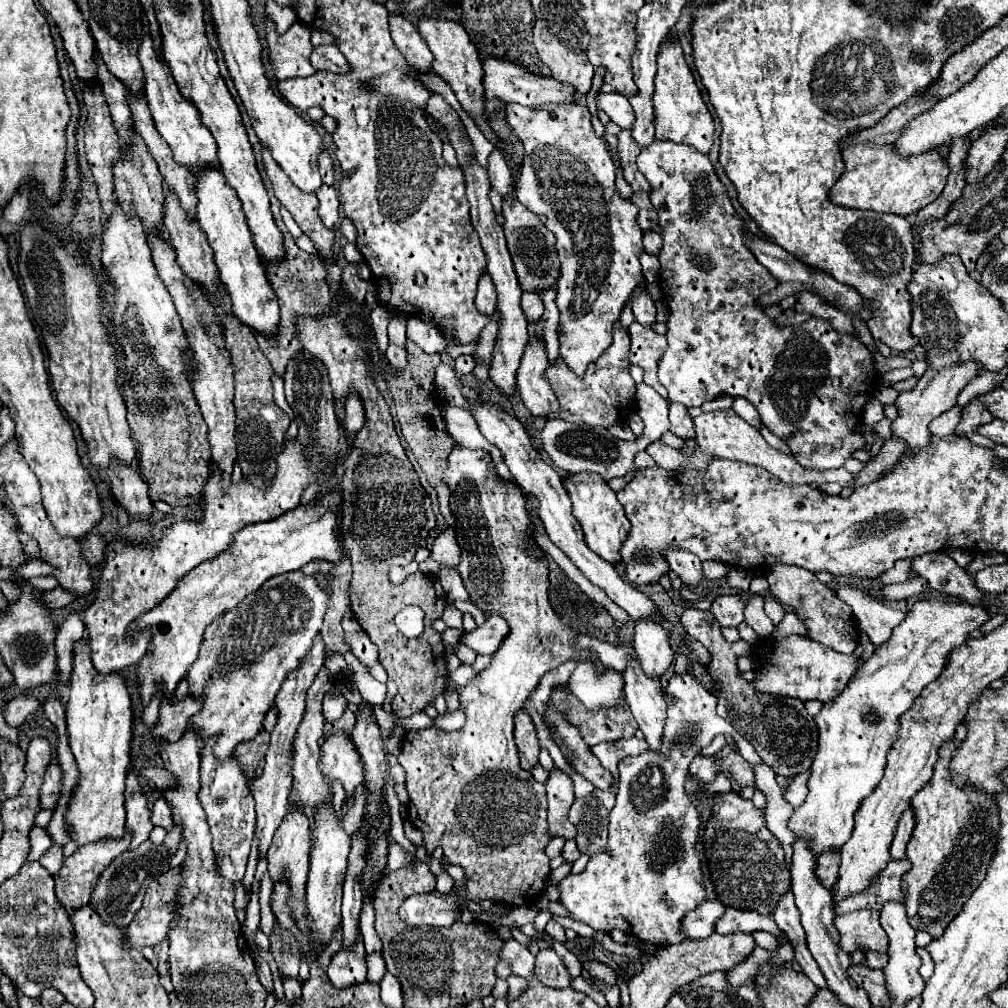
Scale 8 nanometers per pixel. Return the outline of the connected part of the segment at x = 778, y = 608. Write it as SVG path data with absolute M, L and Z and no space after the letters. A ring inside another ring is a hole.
M772 596L765 597L764 611L766 615L775 623L775 626L777 623L780 623L786 613L784 606L777 600L773 599Z

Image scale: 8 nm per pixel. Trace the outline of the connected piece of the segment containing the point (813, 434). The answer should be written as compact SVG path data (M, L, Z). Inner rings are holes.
M653 139L653 143L643 147L643 151L639 153L637 167L639 167L639 171L645 175L645 179L651 185L651 203L653 203L653 207L659 213L659 225L663 229L663 233L661 233L663 247L661 247L661 253L659 253L659 263L661 263L659 283L661 283L663 293L665 293L663 299L665 299L665 303L669 307L669 319L667 319L667 325L669 325L669 331L667 331L669 347L667 347L665 355L659 361L659 381L669 391L667 399L671 403L681 403L685 407L699 407L699 405L703 405L703 401L713 401L713 399L717 399L721 395L743 397L743 399L747 399L757 409L761 421L769 427L769 431L775 433L777 437L781 437L789 445L789 449L791 449L793 457L799 461L799 465L803 465L805 469L815 469L815 471L843 467L843 463L855 451L859 451L859 449L863 449L867 445L867 439L857 429L857 425L861 425L861 421L863 421L863 407L867 405L867 401L873 397L873 393L877 389L877 369L875 369L875 361L873 361L869 349L857 337L835 331L833 325L827 319L812 317L805 322L806 325L795 325L795 327L783 327L781 329L769 317L765 317L765 313L761 309L757 309L755 299L761 293L767 293L767 291L775 289L777 279L763 265L759 265L757 259L751 255L751 251L745 247L745 243L743 243L743 227L745 225L739 219L739 215L735 213L729 197L725 195L727 189L717 179L717 175L713 171L713 165L711 165L707 155L695 151L695 147L685 145L685 143L673 143L673 141L667 141L667 139ZM821 327L823 327L823 333L817 333L817 329Z

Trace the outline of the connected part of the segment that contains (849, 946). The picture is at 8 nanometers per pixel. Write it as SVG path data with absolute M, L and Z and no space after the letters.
M853 911L835 917L835 927L841 933L841 947L853 953L857 947L885 953L889 947L887 933L879 923L877 911Z

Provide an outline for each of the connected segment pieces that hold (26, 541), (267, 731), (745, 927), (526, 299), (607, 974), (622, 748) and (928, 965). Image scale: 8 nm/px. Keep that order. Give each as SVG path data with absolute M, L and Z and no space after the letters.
M17 527L17 537L21 541L21 547L23 547L23 553L27 557L27 561L33 561L33 559L39 559L39 545L35 543L35 539L31 535L27 535L25 531L21 531L21 527Z
M271 707L265 715L261 731L251 741L239 743L239 747L235 747L235 755L239 755L239 759L243 759L245 769L249 773L253 773L259 767L259 761L265 757L269 735L271 735L271 729L275 727L275 723L277 723L277 707Z
M727 909L715 923L715 933L731 935L731 933L753 933L753 931L769 931L771 935L781 935L771 915L759 915L753 911L737 911Z
M523 291L521 307L523 307L523 311L525 311L527 319L539 319L539 317L543 315L543 311L545 311L545 307L543 307L541 299L539 299L539 297L535 297L535 293L531 293L531 291Z
M581 959L581 963L583 963L583 969L591 975L591 977L595 977L597 981L601 981L601 983L607 983L607 985L617 985L617 975L615 975L615 971L611 969L611 967L607 967L605 963L599 963L599 961L583 961Z
M631 737L631 739L619 739L619 741L609 741L609 743L597 743L591 747L591 751L599 757L601 765L611 771L617 779L617 763L627 757L627 755L639 755L647 749L649 745L643 739Z
M921 949L921 967L919 967L919 975L927 981L931 975L933 975L933 959L931 959L931 955L925 951L925 949Z

